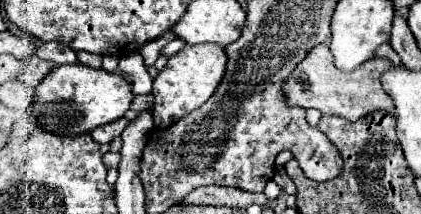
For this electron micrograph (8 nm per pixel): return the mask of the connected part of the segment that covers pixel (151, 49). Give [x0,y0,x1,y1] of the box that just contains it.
[139,32,175,66]

